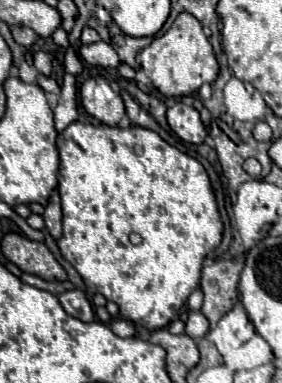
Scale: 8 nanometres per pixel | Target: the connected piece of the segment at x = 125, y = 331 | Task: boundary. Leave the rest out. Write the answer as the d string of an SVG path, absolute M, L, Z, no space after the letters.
M112 319L110 323L110 329L118 335L118 337L134 337L134 325L126 319Z

